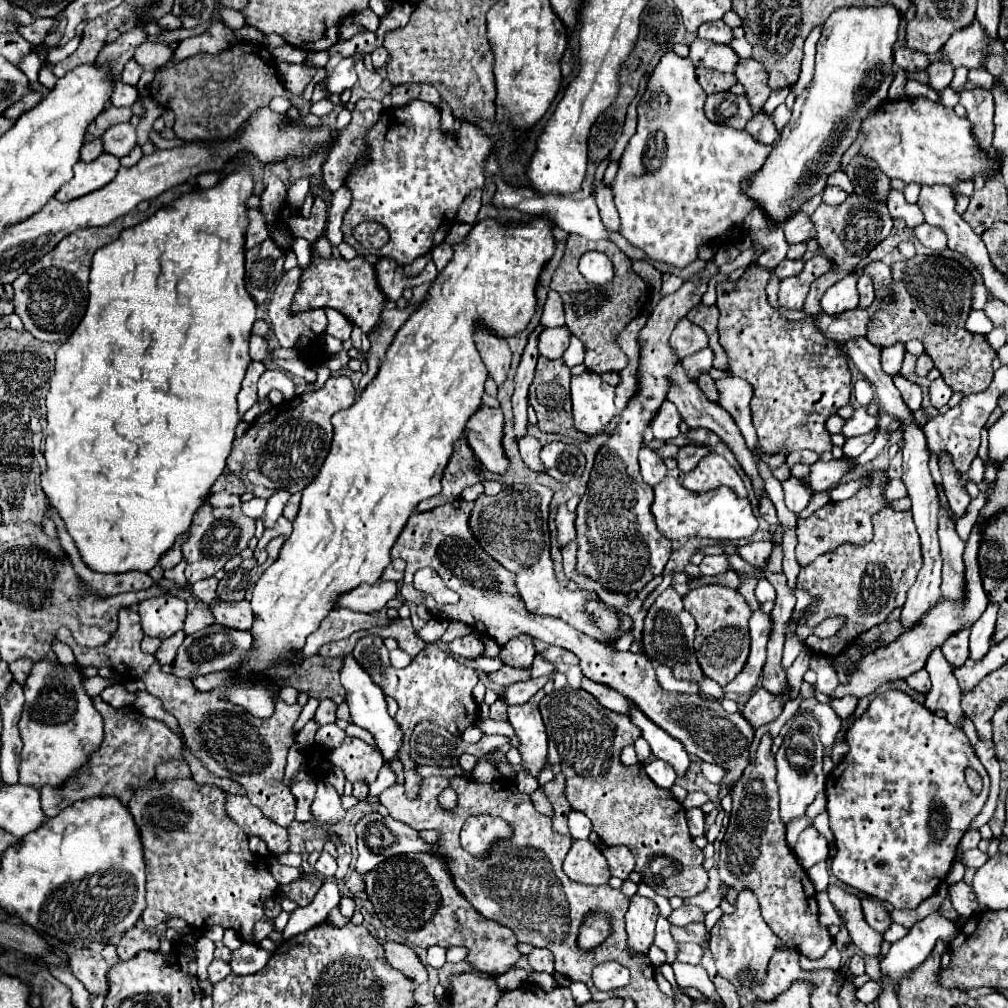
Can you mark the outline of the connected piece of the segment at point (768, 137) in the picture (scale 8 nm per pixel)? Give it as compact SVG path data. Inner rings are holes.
M755 114L749 122L747 122L747 130L749 134L753 134L757 140L765 142L765 144L775 144L779 140L779 132L775 128L775 122L771 118L771 114Z

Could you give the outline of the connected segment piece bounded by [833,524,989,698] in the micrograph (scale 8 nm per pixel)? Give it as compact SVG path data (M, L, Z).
M979 524L973 526L973 532L971 532L971 536L967 540L965 554L963 554L963 560L967 562L967 598L963 602L943 600L943 602L935 604L913 630L901 634L895 642L891 642L883 650L875 650L875 654L871 654L871 658L867 658L867 662L863 662L863 670L851 670L849 684L847 686L837 686L837 690L833 692L833 698L843 698L845 694L853 694L857 698L863 698L863 696L869 696L883 682L911 676L913 672L917 672L917 670L921 670L925 666L925 660L927 660L927 656L931 654L931 650L935 646L941 646L951 634L971 626L983 614L989 598L987 598L987 594L983 590L983 582L981 582L981 576L979 576L979 564L977 564L979 532L977 532L977 528L979 528Z

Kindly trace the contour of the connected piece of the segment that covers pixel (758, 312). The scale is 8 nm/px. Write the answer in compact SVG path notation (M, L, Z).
M783 260L777 264L775 270L767 270L759 264L751 264L745 268L743 276L737 282L719 282L717 284L717 308L721 312L719 318L719 344L723 346L729 368L727 372L731 376L739 376L747 380L753 386L753 400L751 400L751 412L753 412L753 426L759 436L761 450L767 456L777 454L779 450L813 450L817 454L829 452L833 448L831 434L827 430L829 416L837 414L841 406L845 406L851 398L851 372L847 366L845 354L839 350L839 342L827 338L815 318L809 316L797 322L789 322L781 318L773 306L767 300L767 284L771 276L785 278L795 276L803 268L803 262L797 260Z

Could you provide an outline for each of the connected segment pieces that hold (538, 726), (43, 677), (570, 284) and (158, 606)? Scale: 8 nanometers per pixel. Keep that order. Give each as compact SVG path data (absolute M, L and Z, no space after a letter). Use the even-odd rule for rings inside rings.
M539 690L529 702L523 705L509 706L507 709L507 720L519 740L521 740L521 756L523 756L523 768L531 776L539 776L539 772L545 766L547 758L547 732L541 720L539 702L545 698L545 692Z
M37 662L31 678L25 682L25 706L19 720L23 738L19 782L41 790L43 786L61 788L79 772L103 742L103 718L93 708L91 698L81 688L81 676L75 666Z
M571 234L567 238L567 248L565 248L565 256L559 264L559 268L555 270L553 278L551 278L551 290L559 292L565 304L565 326L569 328L569 332L577 338L581 338L581 342L585 344L585 366L589 372L619 372L625 368L627 364L627 356L621 352L619 344L617 344L617 334L643 310L649 290L645 286L645 282L641 280L641 276L631 268L631 260L629 256L625 256L619 246L615 246L609 240L585 240L579 238L577 234ZM589 250L599 250L603 254L607 254L613 264L615 264L615 282L611 286L595 286L591 282L587 282L577 264L581 254L589 252Z
M161 594L139 602L139 616L143 632L147 636L165 640L183 628L187 616L187 602L171 594Z

